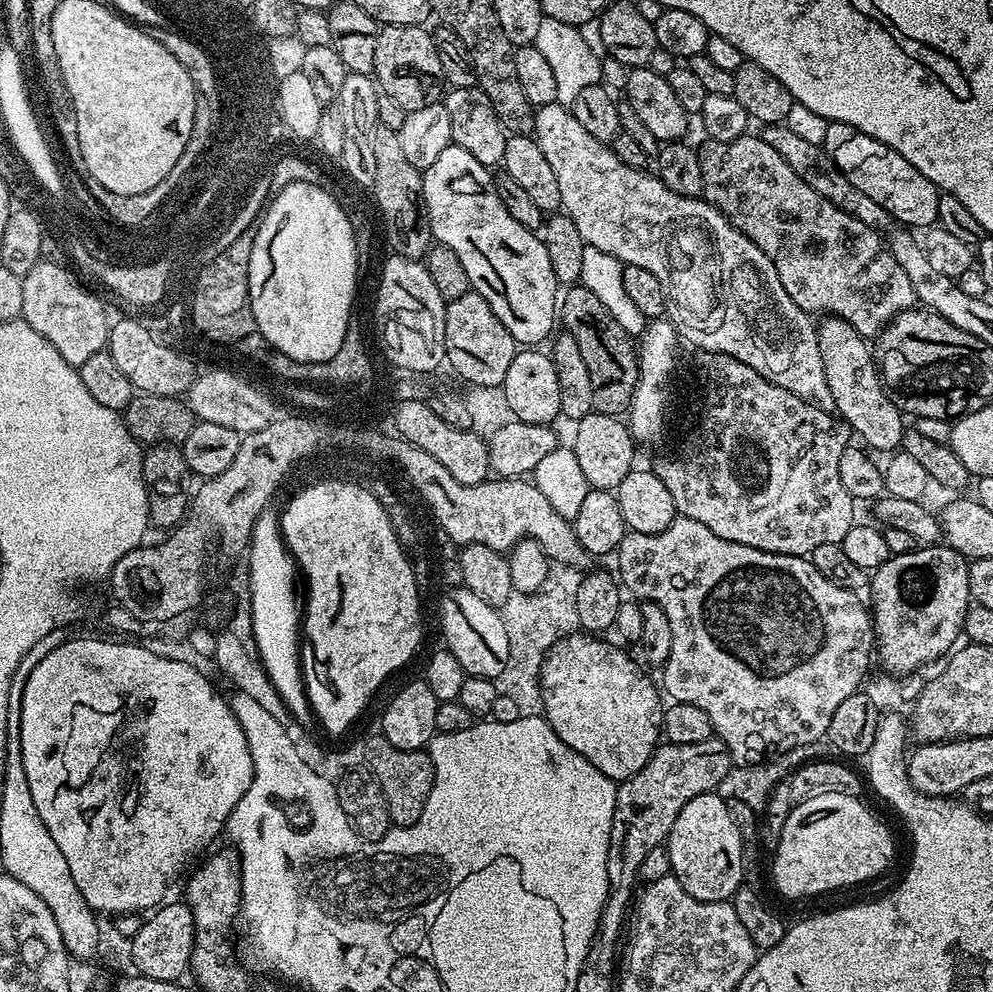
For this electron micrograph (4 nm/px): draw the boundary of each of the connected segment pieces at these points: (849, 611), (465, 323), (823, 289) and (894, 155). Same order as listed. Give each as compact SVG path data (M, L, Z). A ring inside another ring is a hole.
M680 516L672 521L666 530L662 530L658 534L642 534L641 532L625 531L619 548L614 553L614 561L620 567L618 580L626 589L629 588L633 592L635 599L640 602L651 602L662 606L662 610L666 614L666 618L670 618L670 634L672 641L670 642L670 654L667 662L662 665L664 672L664 684L662 688L665 693L672 695L671 699L678 704L689 704L690 706L698 706L702 710L706 710L706 714L712 723L712 731L715 739L720 740L728 747L733 761L737 765L763 764L771 761L773 758L784 756L788 751L794 750L795 747L806 746L810 743L818 743L823 741L828 734L830 726L830 718L834 718L834 710L838 710L838 706L842 706L842 702L846 702L846 698L850 698L855 692L861 691L864 675L868 672L868 663L874 660L874 627L873 617L870 615L869 609L864 609L864 604L860 601L861 597L857 593L850 590L842 590L838 586L834 586L834 582L830 582L826 578L822 578L822 574L818 574L818 570L813 566L811 559L802 556L787 556L786 554L778 554L777 552L763 552L754 546L742 546L738 542L730 542L726 538L718 538L718 534L714 534L714 530L710 530L706 526L702 526L702 522L694 522L690 518ZM742 564L742 570L752 572L752 578L758 580L758 586L764 584L764 588L774 588L770 594L770 598L780 598L784 600L782 606L774 612L770 612L770 620L764 624L762 618L758 620L760 626L760 634L756 636L756 650L750 652L740 652L740 654L720 654L714 644L710 642L710 638L704 634L702 630L702 600L704 594L712 588L712 584L716 580L720 580L726 572L734 570L736 566Z
M469 290L456 299L447 301L448 309L444 312L444 328L442 338L450 338L450 342L462 350L456 352L462 356L462 362L456 362L458 370L462 368L459 377L468 386L480 385L482 387L494 387L503 385L506 370L513 356L518 351L516 339L509 334L498 322L498 318L490 310L488 303L477 292Z
M716 151L720 152L700 152L703 199L715 206L728 223L750 238L750 242L754 242L754 246L758 246L758 250L762 250L762 254L774 262L774 270L778 270L778 278L782 278L786 294L794 298L803 312L840 316L850 322L850 326L854 326L860 335L872 338L883 332L899 313L917 307L916 291L914 286L910 286L910 278L906 278L906 270L898 266L894 254L877 229L866 226L858 218L838 210L838 206L822 198L822 194L802 182L802 178L798 178L798 174L794 174L794 170L790 170L790 166L786 166L776 152Z
M855 130L847 134L849 136L834 151L836 165L842 174L846 174L846 178L850 178L850 182L854 182L862 194L874 198L874 202L878 202L878 206L882 206L882 210L886 210L897 225L912 230L933 227L938 221L938 202L942 195L936 184L930 182L926 174L910 166L910 162L906 162L906 158L902 158L902 154L890 146Z

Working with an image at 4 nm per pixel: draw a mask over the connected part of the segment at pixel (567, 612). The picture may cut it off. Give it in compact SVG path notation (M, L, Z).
M555 565L542 590L534 594L513 593L500 613L506 626L510 654L502 672L494 678L497 695L506 697L517 706L520 716L538 717L543 715L544 698L540 689L540 670L544 653L549 649L549 636L554 640L562 633L575 633L580 627L575 602L577 589L582 579L581 572L573 565Z

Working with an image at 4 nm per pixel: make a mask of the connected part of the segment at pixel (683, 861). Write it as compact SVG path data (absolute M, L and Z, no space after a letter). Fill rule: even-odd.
M716 792L698 794L682 806L682 814L674 818L666 847L671 875L694 898L702 902L731 901L732 896L745 883L744 844L740 841L740 828L732 817L729 801Z

